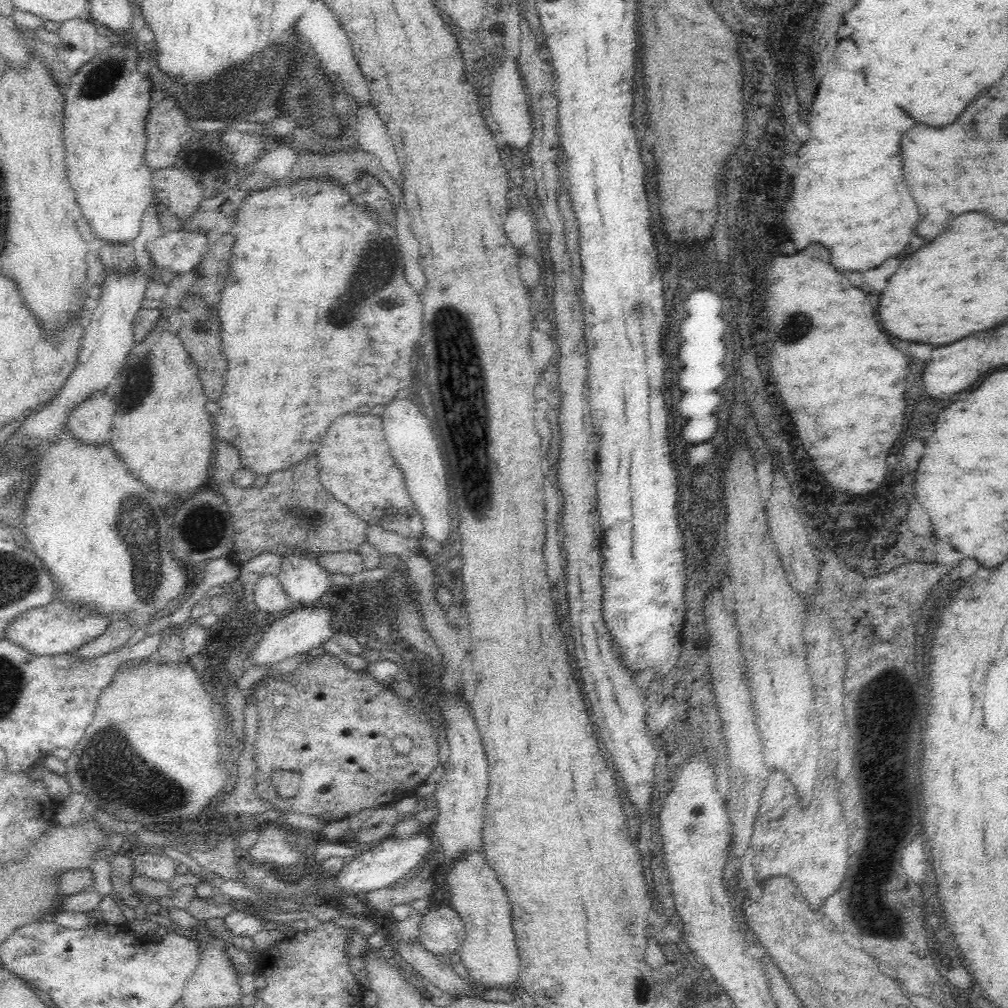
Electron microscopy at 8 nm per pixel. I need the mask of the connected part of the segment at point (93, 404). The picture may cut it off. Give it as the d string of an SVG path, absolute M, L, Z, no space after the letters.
M102 391L69 412L66 430L86 445L108 444L113 416L114 401Z

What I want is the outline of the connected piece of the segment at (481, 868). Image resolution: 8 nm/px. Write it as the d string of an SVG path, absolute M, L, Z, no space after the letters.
M478 851L468 853L452 868L446 867L446 882L450 886L451 907L464 921L465 937L458 953L462 965L466 967L466 978L480 989L519 992L521 962L514 938L510 902L484 854Z

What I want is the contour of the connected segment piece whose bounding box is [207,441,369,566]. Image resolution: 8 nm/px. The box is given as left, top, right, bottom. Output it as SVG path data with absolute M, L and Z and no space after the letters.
M215 441L207 485L217 490L229 504L234 527L234 544L226 556L234 565L242 566L262 553L272 551L278 546L286 546L291 551L315 556L324 553L358 551L367 542L368 523L360 520L348 507L326 491L318 475L318 457L310 455L293 467L274 472L261 487L239 487L234 485L232 476L240 469L238 449L226 441Z

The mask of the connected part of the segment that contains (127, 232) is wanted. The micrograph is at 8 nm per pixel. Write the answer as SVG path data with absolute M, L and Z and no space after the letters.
M126 38L102 52L69 78L65 95L64 128L65 163L68 180L76 192L82 216L88 220L94 238L100 243L122 244L134 242L141 234L141 223L147 209L156 204L152 184L152 171L144 164L146 133L144 124L150 112L151 86L148 73L138 73L141 48L134 40Z

